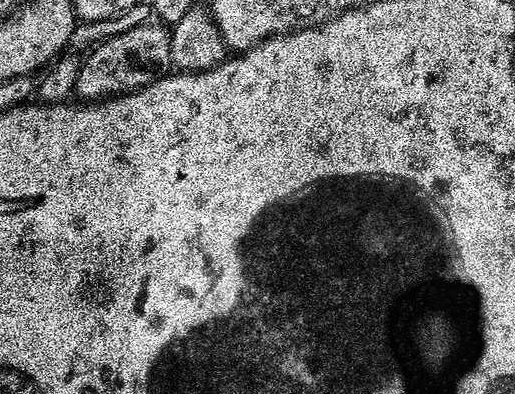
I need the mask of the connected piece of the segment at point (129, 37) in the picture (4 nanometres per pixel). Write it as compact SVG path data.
M150 22L102 40L88 53L89 57L81 60L76 95L82 101L96 102L111 96L124 96L127 92L138 92L151 82L160 80L171 68L169 34L170 29L166 25Z

